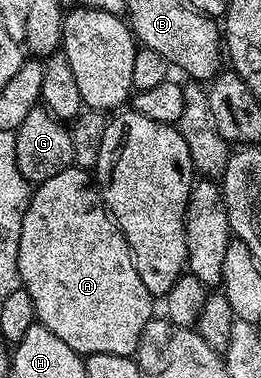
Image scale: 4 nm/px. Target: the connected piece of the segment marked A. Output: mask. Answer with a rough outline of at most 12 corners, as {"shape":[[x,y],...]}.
{"shape":[[95,177],[33,189],[20,230],[37,323],[134,356],[155,301]]}

